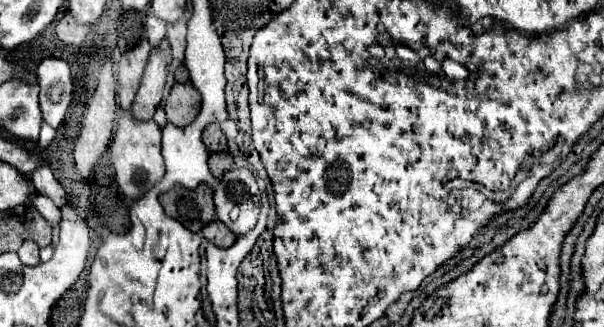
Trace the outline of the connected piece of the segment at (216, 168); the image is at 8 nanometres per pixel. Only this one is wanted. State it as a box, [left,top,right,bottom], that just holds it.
[208,152,232,178]

